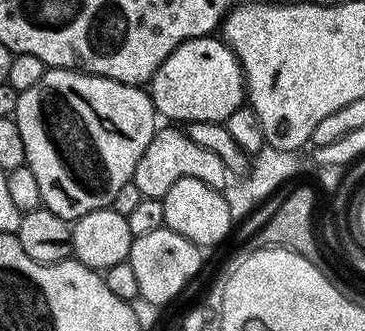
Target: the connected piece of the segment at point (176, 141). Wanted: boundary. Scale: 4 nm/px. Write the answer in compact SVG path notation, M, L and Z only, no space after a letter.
M166 124L163 130L162 127L155 129L152 140L148 140L148 148L144 148L144 156L140 156L136 164L132 181L136 184L136 188L140 188L142 197L163 199L168 190L172 188L172 184L183 180L184 177L203 181L212 189L222 192L227 175L224 160L220 160L216 152L208 148L200 148L200 144L196 144L196 140L192 140L185 129L174 124Z

